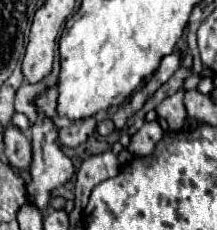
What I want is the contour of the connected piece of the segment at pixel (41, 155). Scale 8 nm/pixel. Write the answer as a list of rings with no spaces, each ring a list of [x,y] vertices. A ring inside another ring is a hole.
[[[51,119],[43,125],[31,127],[31,143],[33,143],[33,163],[31,163],[31,183],[27,187],[29,199],[45,209],[49,201],[51,189],[63,185],[73,175],[73,163],[61,151],[57,143],[57,129]]]

